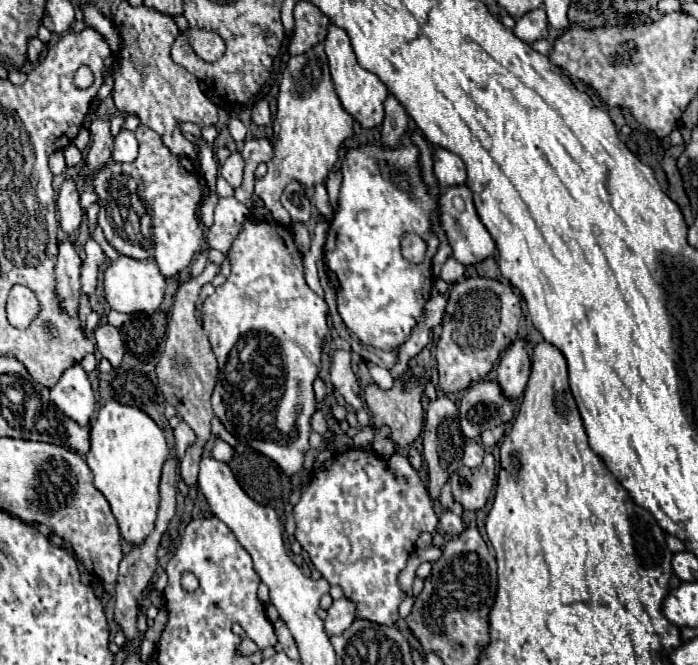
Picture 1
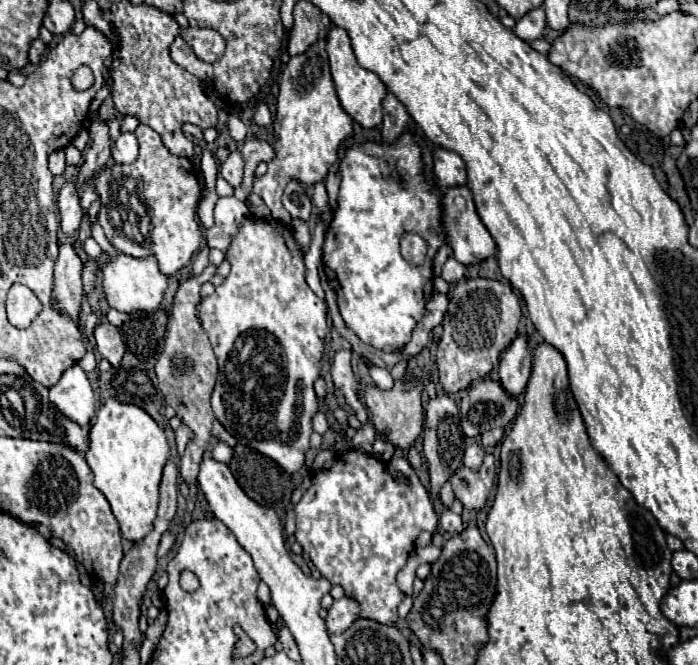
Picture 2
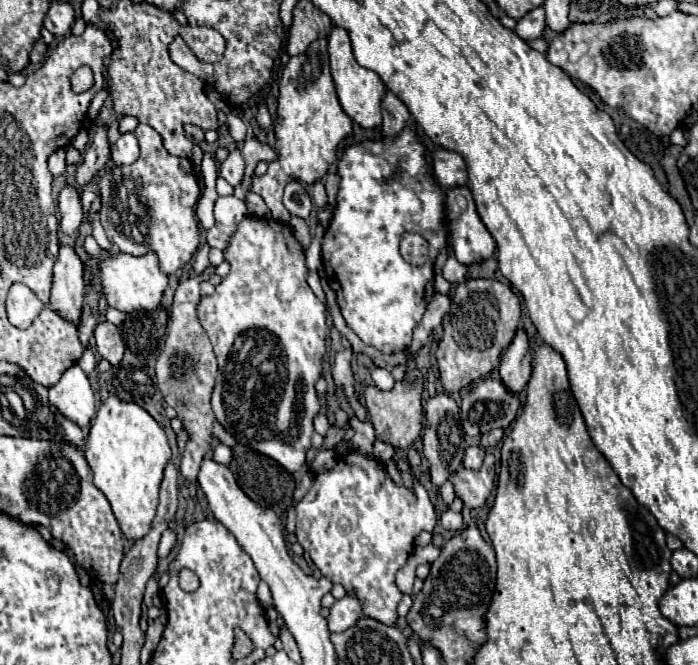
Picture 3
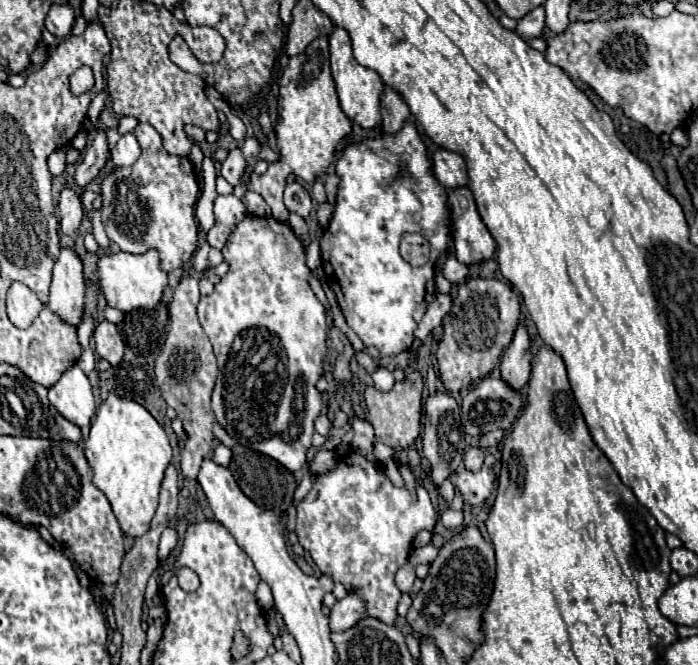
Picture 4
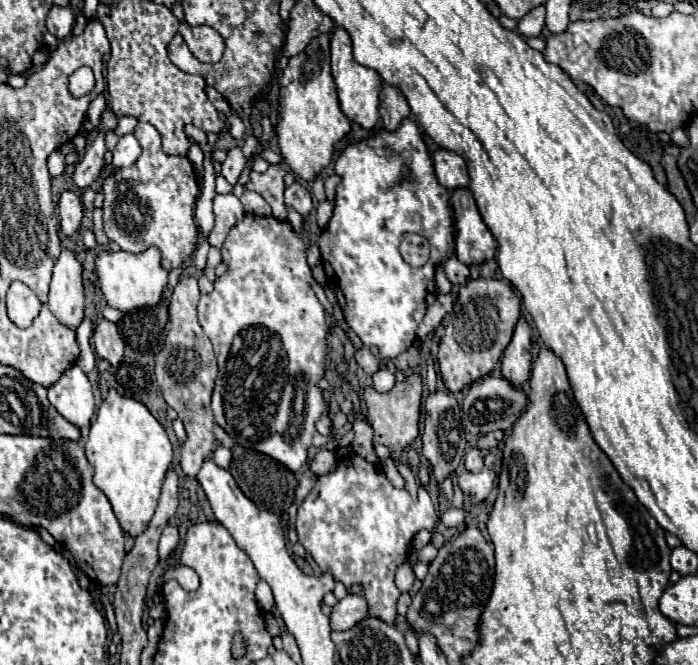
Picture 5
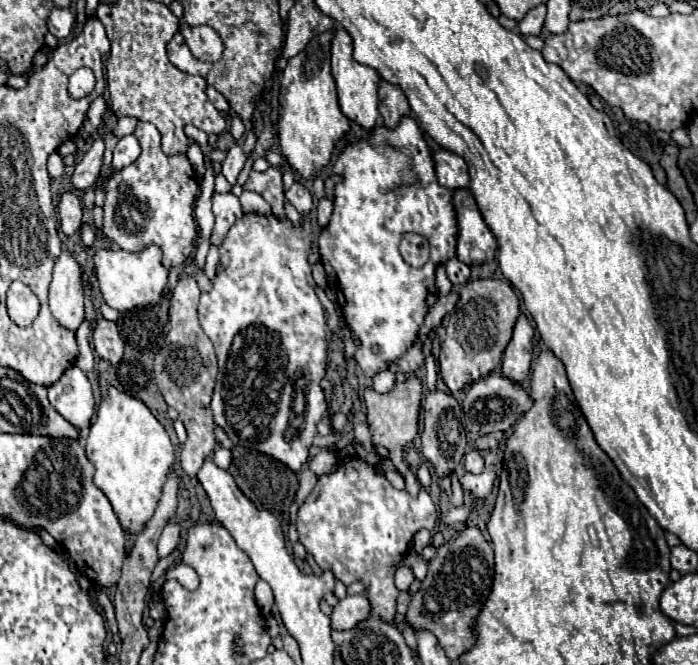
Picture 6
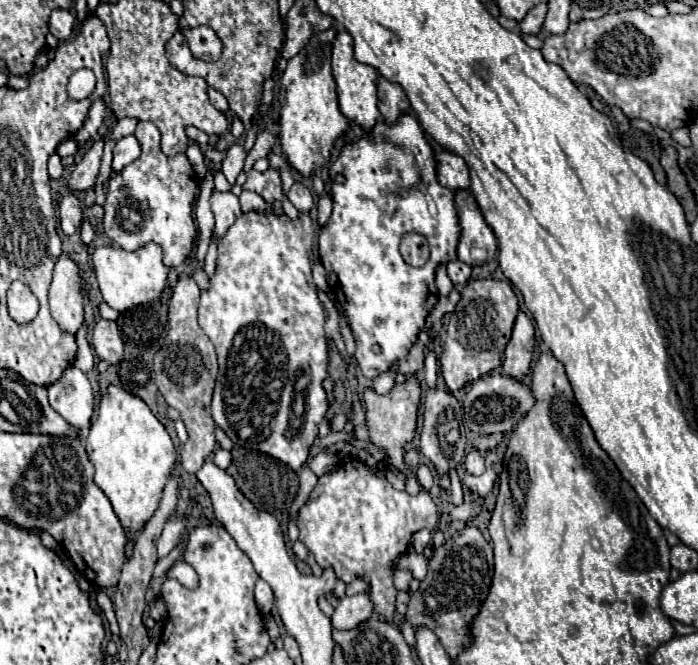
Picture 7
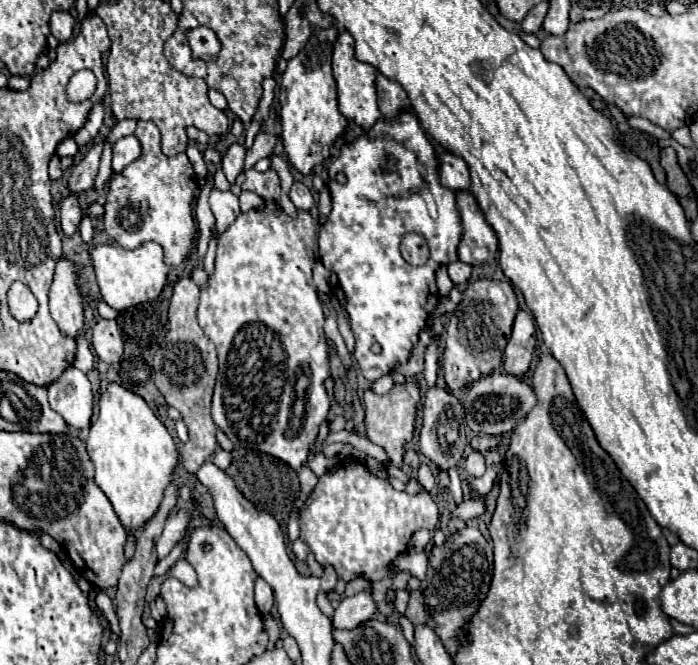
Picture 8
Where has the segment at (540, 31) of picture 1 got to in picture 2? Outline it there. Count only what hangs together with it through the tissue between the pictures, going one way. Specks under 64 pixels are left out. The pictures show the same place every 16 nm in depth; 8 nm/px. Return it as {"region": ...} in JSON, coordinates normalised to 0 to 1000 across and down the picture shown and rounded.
{"region":[[[765,12],[762,18],[756,18],[754,24],[748,24],[739,33],[739,54],[745,54],[751,63],[762,63],[768,57],[777,57],[782,45],[782,21],[779,12]]]}

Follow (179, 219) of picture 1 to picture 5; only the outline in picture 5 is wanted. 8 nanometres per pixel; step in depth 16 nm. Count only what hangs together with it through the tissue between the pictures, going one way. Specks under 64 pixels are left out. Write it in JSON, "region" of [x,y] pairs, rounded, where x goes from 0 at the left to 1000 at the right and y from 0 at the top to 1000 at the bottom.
{"region":[[[198,183],[195,208],[203,220],[203,232],[195,241],[195,247],[172,253],[172,256],[160,256],[146,274],[149,349],[160,364],[166,364],[181,379],[195,382],[195,379],[206,379],[215,370],[226,370],[232,379],[232,400],[238,406],[246,406],[246,403],[261,400],[281,373],[284,340],[278,334],[278,307],[281,307],[281,298],[287,292],[287,280],[281,259],[268,235],[235,232],[232,220],[229,220],[229,202],[223,198],[223,192],[218,192],[218,186]]]}

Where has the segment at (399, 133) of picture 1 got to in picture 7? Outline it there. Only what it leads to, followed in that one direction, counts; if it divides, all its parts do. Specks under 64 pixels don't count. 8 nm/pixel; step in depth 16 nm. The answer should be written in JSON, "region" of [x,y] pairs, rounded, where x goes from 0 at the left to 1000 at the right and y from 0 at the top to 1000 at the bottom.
{"region":[[[542,114],[542,162],[550,174],[550,183],[564,186],[573,171],[587,168],[587,153],[573,126]]]}

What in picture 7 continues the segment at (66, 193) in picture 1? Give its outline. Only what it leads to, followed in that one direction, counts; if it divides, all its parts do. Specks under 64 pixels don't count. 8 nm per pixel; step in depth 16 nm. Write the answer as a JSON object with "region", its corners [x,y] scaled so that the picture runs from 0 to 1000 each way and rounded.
{"region":[[[95,292],[86,304],[86,340],[95,355],[103,355],[117,334],[117,313],[109,292]]]}

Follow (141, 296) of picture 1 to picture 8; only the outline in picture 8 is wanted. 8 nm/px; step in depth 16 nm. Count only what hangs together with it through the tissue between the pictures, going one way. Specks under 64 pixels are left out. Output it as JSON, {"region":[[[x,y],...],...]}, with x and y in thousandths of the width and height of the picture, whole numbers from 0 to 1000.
{"region":[[[209,364],[192,376],[181,376],[169,367],[140,367],[132,373],[129,385],[146,448],[166,466],[223,451],[238,427],[241,400],[235,397],[235,376],[223,364]]]}

